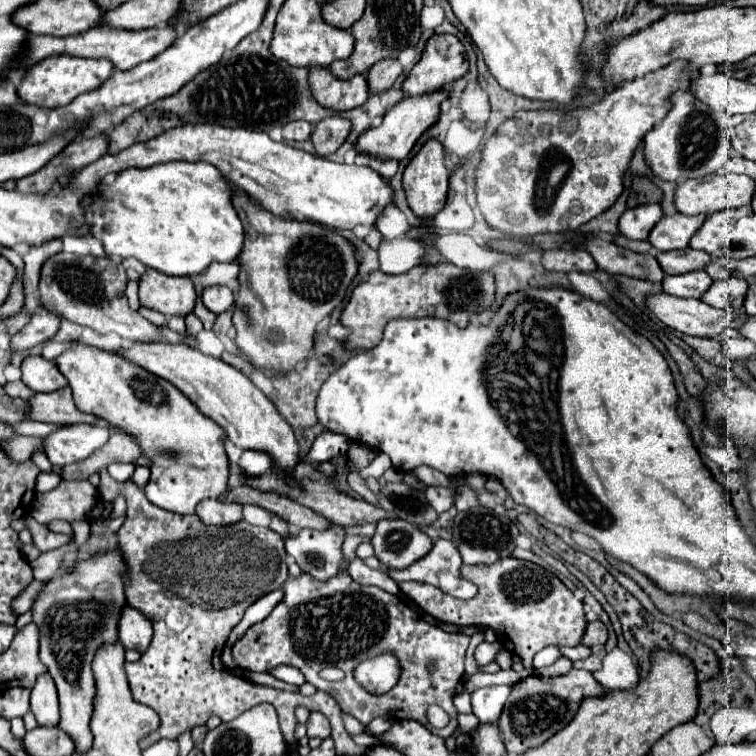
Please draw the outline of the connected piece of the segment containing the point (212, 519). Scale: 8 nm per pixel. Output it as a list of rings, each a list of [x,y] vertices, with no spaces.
[[[213,498],[199,502],[195,514],[207,526],[231,526],[233,522],[243,520],[243,512],[237,504],[223,504]]]

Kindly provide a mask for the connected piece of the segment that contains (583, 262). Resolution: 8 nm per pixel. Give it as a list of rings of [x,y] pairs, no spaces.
[[[549,250],[543,254],[541,264],[553,272],[595,272],[597,264],[587,250]]]

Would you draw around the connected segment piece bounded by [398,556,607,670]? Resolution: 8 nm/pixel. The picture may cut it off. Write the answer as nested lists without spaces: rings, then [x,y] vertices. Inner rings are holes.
[[[501,558],[497,564],[489,566],[461,566],[461,576],[473,582],[479,590],[477,596],[468,600],[454,598],[439,588],[423,582],[402,582],[399,589],[421,610],[437,618],[439,622],[447,622],[453,626],[483,626],[493,628],[497,640],[511,652],[523,660],[523,666],[531,670],[533,656],[545,646],[577,646],[583,644],[593,648],[597,644],[605,644],[607,628],[601,620],[587,624],[583,602],[573,596],[573,592],[551,572],[541,566],[517,558]]]

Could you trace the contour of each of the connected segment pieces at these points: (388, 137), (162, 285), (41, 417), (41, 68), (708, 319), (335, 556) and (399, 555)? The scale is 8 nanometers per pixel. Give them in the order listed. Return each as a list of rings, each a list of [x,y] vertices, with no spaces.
[[[437,90],[437,92],[429,92],[423,96],[405,96],[403,100],[399,100],[385,116],[381,126],[369,128],[365,130],[365,134],[359,136],[357,140],[357,150],[361,152],[369,152],[381,158],[397,158],[403,160],[411,148],[415,146],[415,142],[421,138],[421,134],[425,130],[429,130],[437,120],[439,120],[439,112],[441,112],[441,104],[449,98],[449,90]]]
[[[147,270],[139,280],[141,306],[165,316],[187,316],[195,308],[195,288],[191,278],[173,278]]]
[[[69,386],[49,394],[31,396],[27,400],[27,420],[47,422],[47,424],[79,424],[79,422],[97,424],[95,416],[77,410]]]
[[[57,54],[33,64],[29,72],[21,78],[17,94],[27,104],[37,104],[41,108],[59,108],[67,106],[69,102],[73,102],[73,98],[89,90],[97,90],[97,86],[101,86],[101,82],[105,82],[105,78],[113,74],[113,70],[115,66],[107,58],[77,58],[77,56]]]
[[[659,292],[649,294],[645,304],[663,324],[689,336],[713,338],[737,322],[731,312],[707,306],[697,298],[677,298]]]
[[[331,526],[327,532],[303,528],[285,540],[285,550],[295,558],[301,572],[317,580],[329,580],[341,564],[341,544],[345,532],[341,526]]]
[[[381,520],[371,538],[377,560],[383,568],[403,570],[429,554],[433,542],[419,528],[405,520]]]

